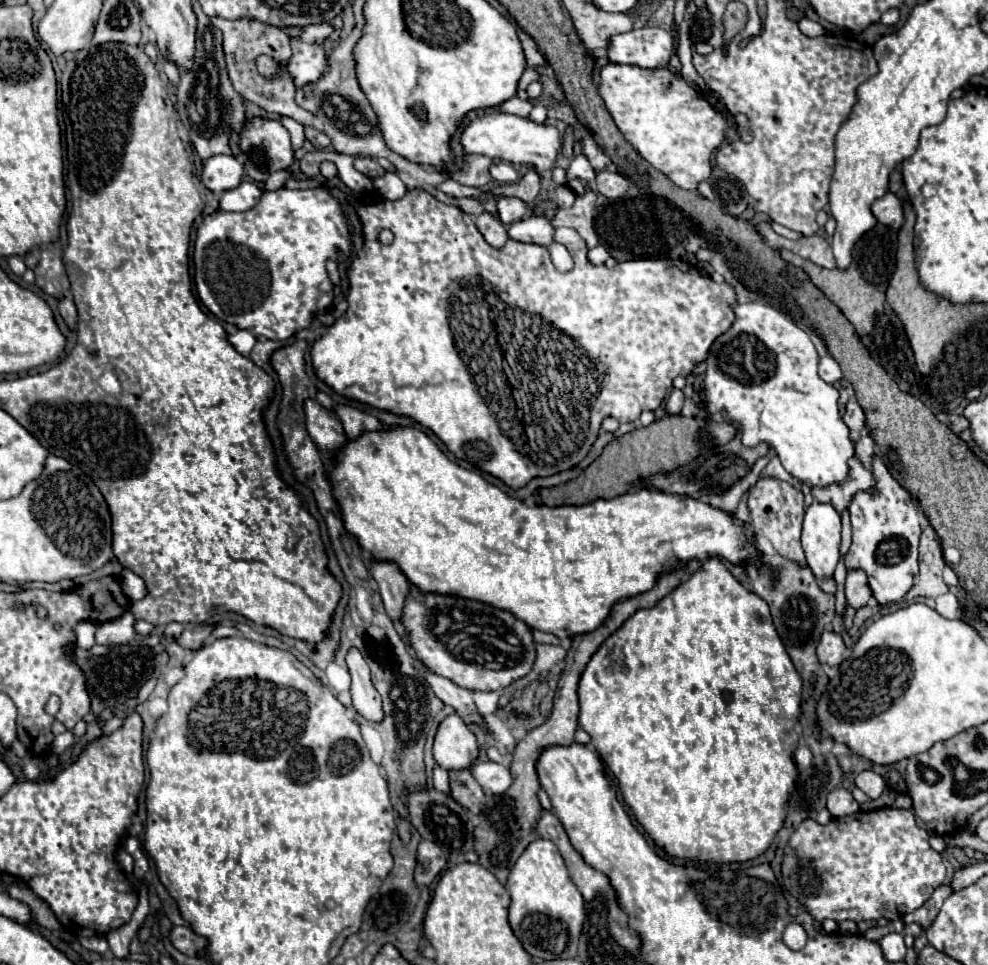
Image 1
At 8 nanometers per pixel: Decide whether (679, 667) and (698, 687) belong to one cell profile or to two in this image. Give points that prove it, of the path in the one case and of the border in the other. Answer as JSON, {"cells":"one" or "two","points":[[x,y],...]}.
{"cells":"one","points":[[694,672]]}

